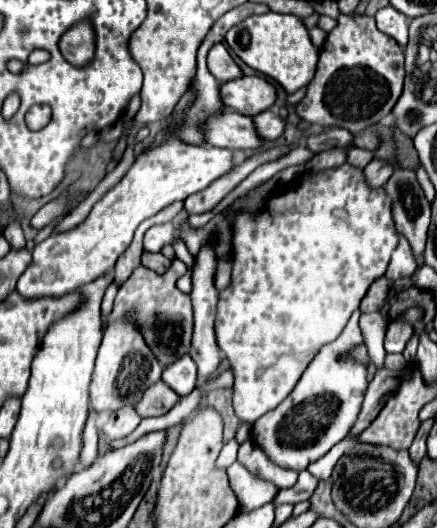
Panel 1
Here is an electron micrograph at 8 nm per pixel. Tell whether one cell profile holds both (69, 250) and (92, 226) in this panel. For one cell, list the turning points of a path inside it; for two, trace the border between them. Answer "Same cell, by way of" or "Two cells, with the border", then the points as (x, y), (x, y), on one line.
Same cell, by way of (83, 239)

